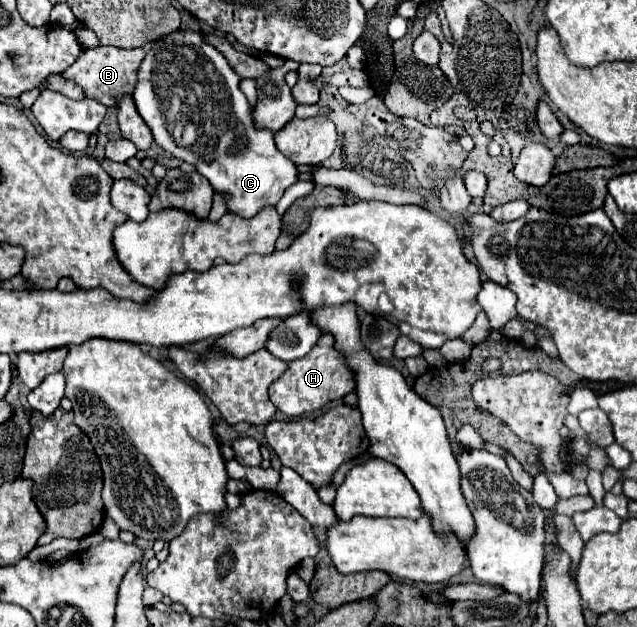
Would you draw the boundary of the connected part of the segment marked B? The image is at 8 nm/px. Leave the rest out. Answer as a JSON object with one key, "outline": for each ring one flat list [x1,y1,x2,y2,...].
{"outline":[[153,42,145,44,141,48,135,48,135,50,121,50,121,48,113,48,113,46,97,46,97,48,83,52,77,58,77,62,71,68,67,68,61,76,65,80,79,84,85,90,87,98,93,98,93,100,97,100,105,106,117,106,123,100,123,96,133,94,133,88,135,88,137,76,139,76,139,66,141,66,145,54,151,48,153,48]]}

